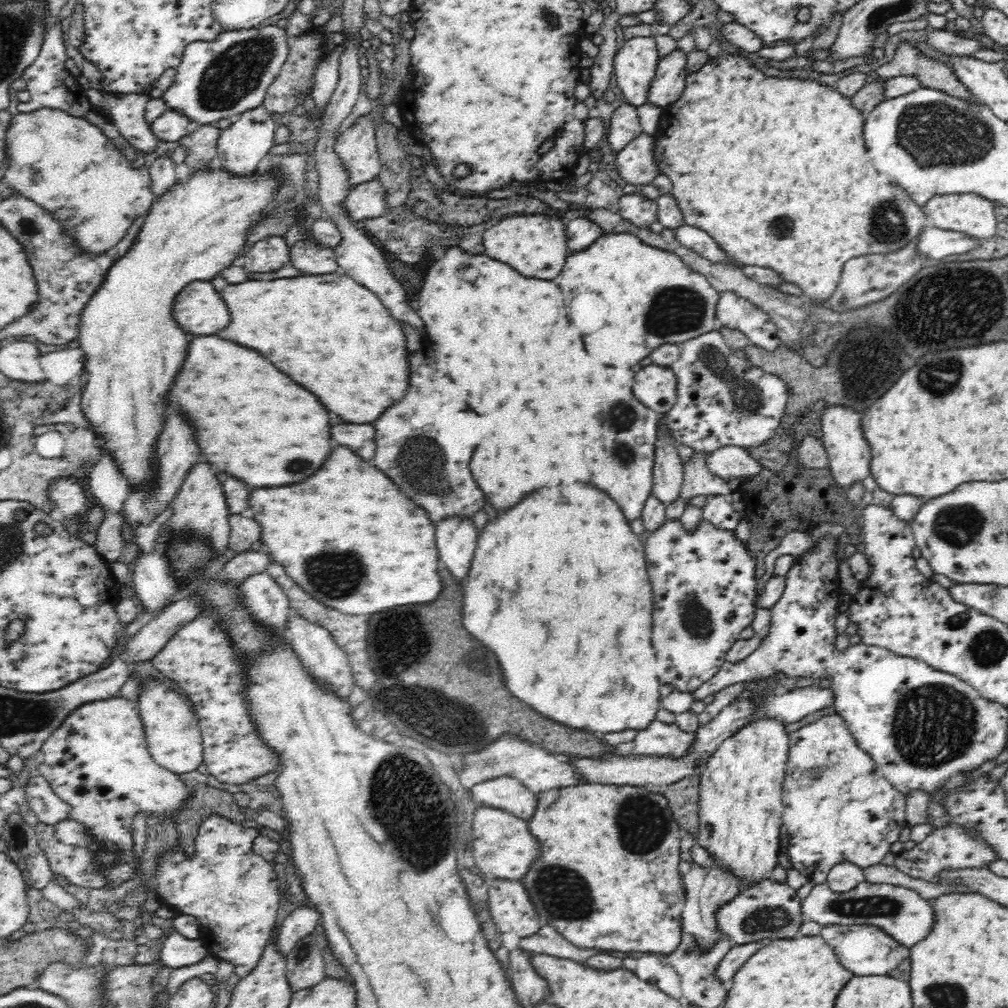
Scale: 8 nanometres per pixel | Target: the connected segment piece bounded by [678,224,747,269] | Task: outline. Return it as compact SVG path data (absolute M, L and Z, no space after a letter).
M686 225L678 228L678 239L686 247L693 249L704 258L711 260L714 264L725 264L727 267L746 268L744 261L736 258L732 253L722 247L720 241L710 236L709 232L700 227Z

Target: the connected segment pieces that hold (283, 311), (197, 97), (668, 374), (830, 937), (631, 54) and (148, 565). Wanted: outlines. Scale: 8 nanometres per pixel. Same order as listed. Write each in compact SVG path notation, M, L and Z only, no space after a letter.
M336 271L324 274L304 274L289 278L252 278L229 284L221 292L230 306L232 324L222 328L218 336L254 348L270 358L278 368L294 380L310 388L334 412L350 422L372 422L406 390L406 340L396 318L390 316L382 298L360 284L358 279Z
M259 24L250 28L222 30L209 41L196 41L184 47L181 63L170 91L162 99L168 101L170 108L184 111L200 125L216 123L221 118L239 115L263 104L268 86L279 75L290 58L290 41L286 27L280 24Z
M652 363L642 367L636 372L634 394L648 407L666 414L678 398L678 377L672 366Z
M830 925L822 927L820 934L838 952L838 958L842 960L842 964L846 962L846 966L854 970L856 974L883 975L889 973L909 956L908 948L898 944L891 936L877 927Z
M637 36L625 42L624 46L617 50L613 61L613 73L626 101L638 106L648 103L661 57L655 36Z
M160 536L156 550L138 558L133 570L134 588L142 602L142 607L147 610L156 610L156 608L166 606L168 598L178 593L161 550Z

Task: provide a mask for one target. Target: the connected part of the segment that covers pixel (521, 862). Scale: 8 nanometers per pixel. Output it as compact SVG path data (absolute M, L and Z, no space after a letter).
M477 806L468 824L472 826L471 843L480 875L490 879L520 880L528 872L537 855L538 842L530 833L526 819L513 816L500 808Z

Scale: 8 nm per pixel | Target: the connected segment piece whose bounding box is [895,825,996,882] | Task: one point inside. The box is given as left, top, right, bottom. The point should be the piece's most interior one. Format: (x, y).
(947, 847)

